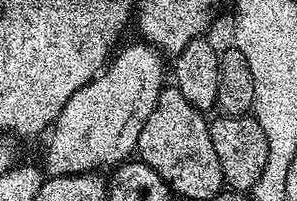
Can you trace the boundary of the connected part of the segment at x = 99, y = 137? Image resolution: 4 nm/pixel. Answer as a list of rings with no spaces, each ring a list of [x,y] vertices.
[[[143,42],[130,44],[93,81],[73,93],[51,129],[44,156],[45,173],[58,178],[91,173],[102,166],[112,168],[127,161],[135,153],[141,129],[166,85],[163,61],[163,55],[154,47]]]

